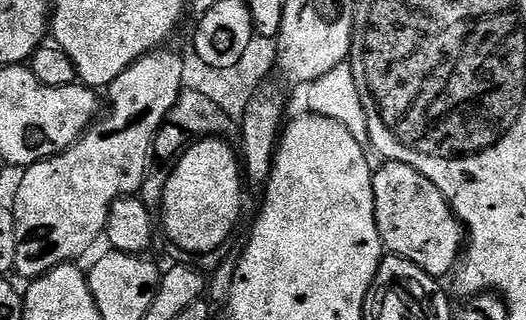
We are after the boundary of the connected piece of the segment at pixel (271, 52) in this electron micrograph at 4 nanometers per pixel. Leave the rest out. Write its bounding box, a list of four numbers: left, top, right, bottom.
[182,35,278,118]

